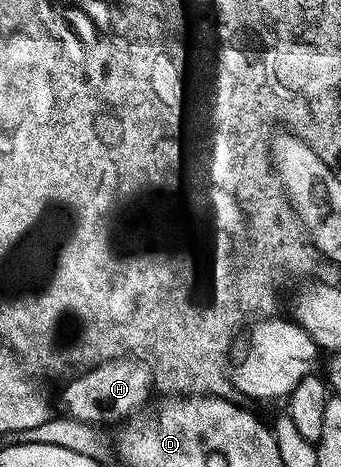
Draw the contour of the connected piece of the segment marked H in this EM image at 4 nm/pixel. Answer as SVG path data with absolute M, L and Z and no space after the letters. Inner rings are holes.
M124 356L122 358L115 358L112 362L102 362L99 366L93 366L90 370L80 373L79 378L75 378L67 387L63 390L63 406L65 409L66 417L75 418L78 422L85 422L88 424L96 424L95 422L116 422L116 424L122 423L124 420L131 417L132 414L138 414L140 410L144 409L148 405L149 399L147 397L153 394L153 379L151 377L151 368L146 364L136 364L130 357Z

